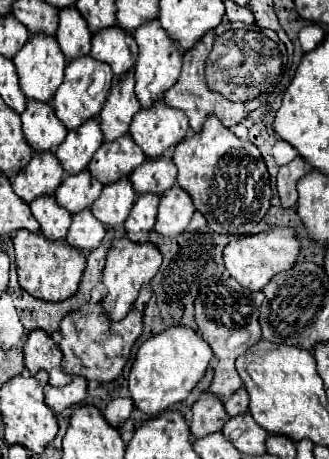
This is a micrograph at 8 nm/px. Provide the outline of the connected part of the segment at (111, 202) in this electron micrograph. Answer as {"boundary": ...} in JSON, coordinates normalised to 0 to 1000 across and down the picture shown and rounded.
{"boundary":[[[371,388],[365,397],[328,401],[310,414],[304,431],[280,449],[280,466],[310,488],[322,488],[334,497],[365,497],[383,484],[413,431],[419,427],[407,423],[407,410],[395,405],[395,392]]]}

